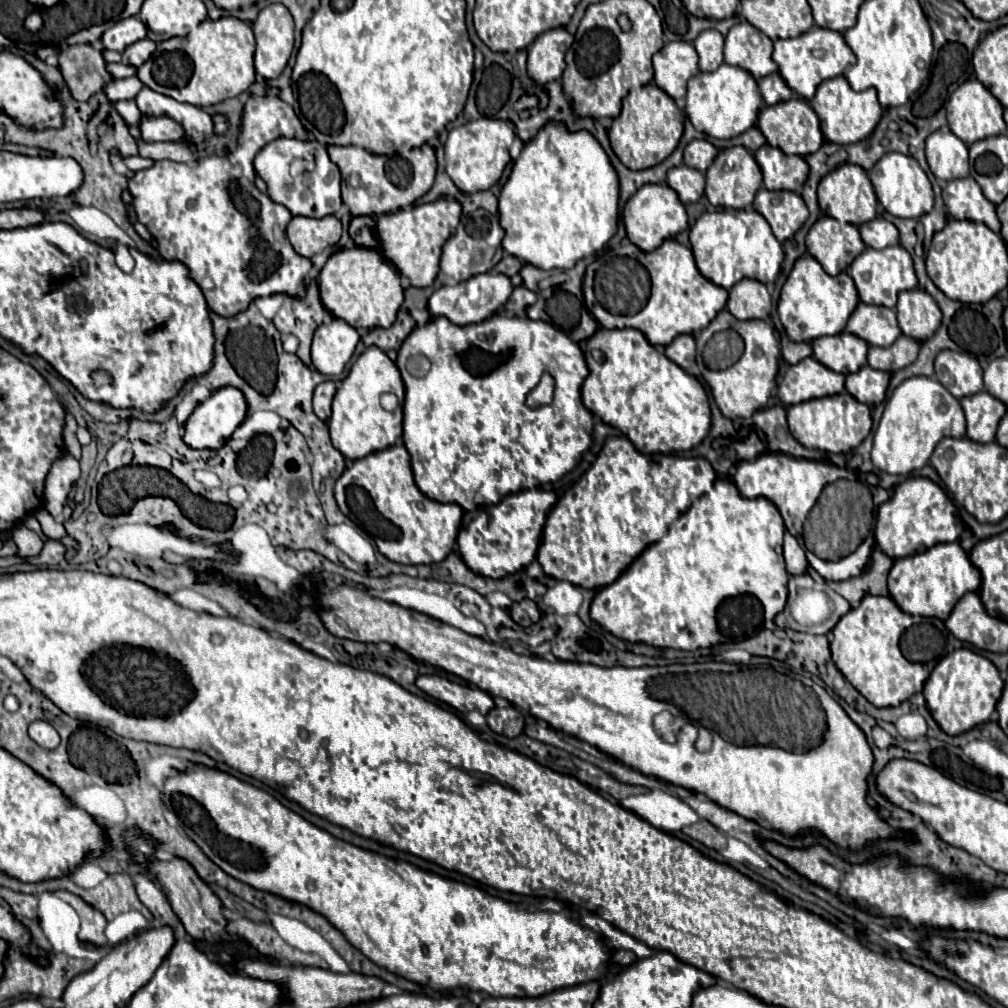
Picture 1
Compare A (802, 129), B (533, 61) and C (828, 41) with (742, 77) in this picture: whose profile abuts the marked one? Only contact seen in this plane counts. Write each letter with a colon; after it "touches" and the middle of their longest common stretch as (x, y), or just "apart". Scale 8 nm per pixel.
A: touches (759, 114)
B: apart
C: apart

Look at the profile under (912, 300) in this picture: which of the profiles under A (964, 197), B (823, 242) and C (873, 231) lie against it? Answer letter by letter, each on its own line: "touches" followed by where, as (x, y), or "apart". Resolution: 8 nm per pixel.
A: apart
B: apart
C: apart

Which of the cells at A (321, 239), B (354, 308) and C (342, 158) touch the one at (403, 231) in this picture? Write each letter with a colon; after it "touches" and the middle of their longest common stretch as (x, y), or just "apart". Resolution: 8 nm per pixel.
A: apart
B: touches (390, 262)
C: touches (394, 211)

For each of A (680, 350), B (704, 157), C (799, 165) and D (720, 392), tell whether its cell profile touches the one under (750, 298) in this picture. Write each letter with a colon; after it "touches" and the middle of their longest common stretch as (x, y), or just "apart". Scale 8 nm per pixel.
A: apart
B: apart
C: apart
D: touches (745, 319)

